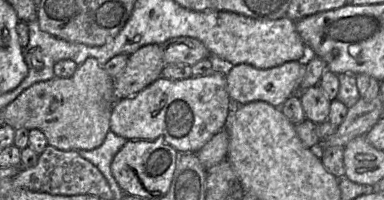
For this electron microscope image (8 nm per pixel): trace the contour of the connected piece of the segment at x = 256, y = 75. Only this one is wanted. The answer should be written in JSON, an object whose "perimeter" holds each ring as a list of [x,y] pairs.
{"perimeter":[[[299,61],[286,62],[269,69],[257,69],[248,64],[228,66],[225,70],[227,92],[231,99],[230,111],[237,105],[262,101],[280,108],[290,97],[298,95],[299,86],[304,77],[306,66]]]}

